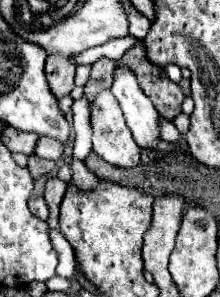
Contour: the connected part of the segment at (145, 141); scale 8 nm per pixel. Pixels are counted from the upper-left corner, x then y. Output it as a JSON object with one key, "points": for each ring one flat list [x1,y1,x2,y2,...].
{"points":[[118,62,118,66,114,68,112,94,120,102,126,124,132,130,132,136,138,146,156,148,160,140,158,112,152,106,150,98,142,92,134,72,124,62]]}

